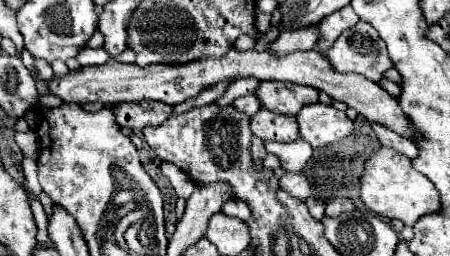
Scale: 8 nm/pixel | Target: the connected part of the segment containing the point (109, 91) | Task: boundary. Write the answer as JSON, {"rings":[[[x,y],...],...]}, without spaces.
{"rings":[[[229,50],[225,58],[205,58],[201,62],[191,62],[189,66],[147,66],[141,68],[137,64],[119,64],[119,62],[109,62],[105,66],[93,66],[93,68],[81,68],[77,72],[69,72],[63,78],[53,78],[49,84],[49,90],[63,98],[65,102],[101,102],[101,104],[117,104],[117,102],[141,102],[141,100],[159,100],[165,104],[179,104],[187,98],[195,98],[205,86],[213,86],[225,78],[245,78],[245,76],[255,76],[257,80],[287,80],[287,82],[297,82],[297,84],[307,84],[317,90],[327,92],[333,100],[345,102],[349,108],[355,108],[359,114],[363,114],[369,122],[387,126],[389,130],[395,130],[403,138],[413,140],[415,130],[411,120],[403,114],[399,100],[385,92],[377,82],[367,80],[361,74],[343,74],[333,70],[329,64],[327,56],[317,54],[317,50],[309,52],[297,52],[289,56],[277,58],[275,54],[269,54],[267,50],[257,52],[239,52],[239,50]]]}

